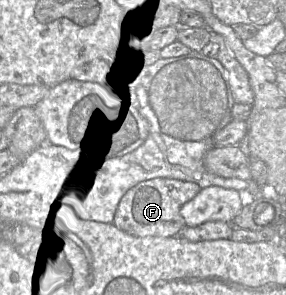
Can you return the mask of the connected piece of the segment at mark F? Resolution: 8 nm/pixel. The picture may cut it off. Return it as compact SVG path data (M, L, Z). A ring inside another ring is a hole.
M153 178L130 188L120 199L113 224L120 230L137 237L174 237L185 227L181 207L192 200L201 188L195 182L172 178Z

